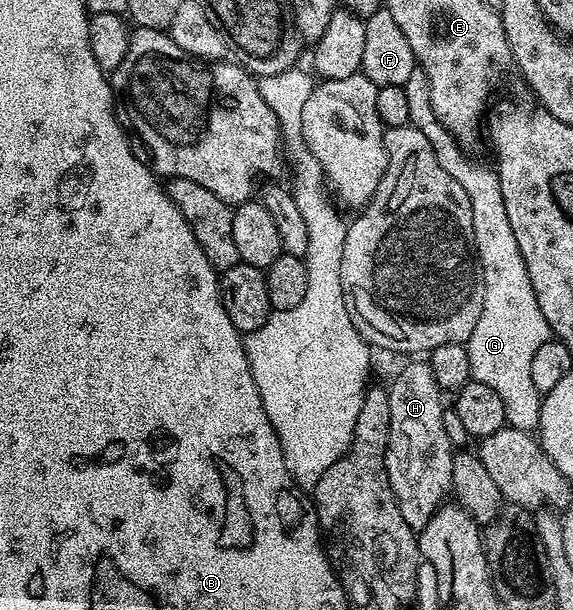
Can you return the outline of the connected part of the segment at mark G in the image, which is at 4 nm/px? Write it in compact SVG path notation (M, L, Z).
M415 69L412 77L404 86L408 97L408 117L410 126L420 129L436 153L436 161L468 193L468 202L472 204L472 244L482 272L484 285L484 305L476 329L472 329L470 338L464 346L468 355L470 378L473 382L488 385L504 401L504 413L509 426L521 431L533 432L538 426L542 395L532 385L532 357L540 345L551 338L552 332L540 305L536 305L536 293L532 293L532 281L528 281L528 269L524 269L524 257L520 257L520 247L512 234L512 225L508 222L508 213L504 210L504 199L500 194L497 171L480 163L473 163L465 155L463 144L454 138L454 134L432 113L432 101L428 89L428 77L421 69Z

